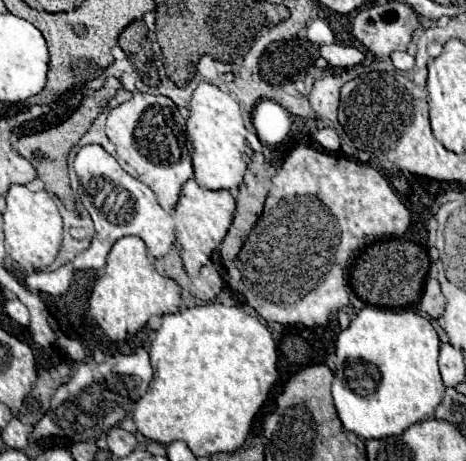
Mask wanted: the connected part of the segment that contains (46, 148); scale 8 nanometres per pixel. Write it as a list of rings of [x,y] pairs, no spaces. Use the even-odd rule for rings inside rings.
[[[107,78],[105,84],[99,90],[95,90],[91,96],[87,96],[81,102],[81,106],[77,108],[77,112],[73,116],[69,116],[65,122],[61,122],[59,126],[49,128],[45,132],[29,134],[29,136],[22,136],[17,140],[17,152],[35,166],[39,178],[45,184],[45,190],[49,194],[55,194],[65,204],[65,208],[69,208],[69,210],[75,208],[75,198],[73,198],[73,192],[71,192],[71,186],[69,186],[69,176],[67,176],[67,154],[81,140],[81,136],[89,130],[89,126],[93,124],[97,114],[103,112],[103,108],[107,106],[107,102],[115,96],[115,92],[119,88],[121,88],[121,82],[117,78]]]

